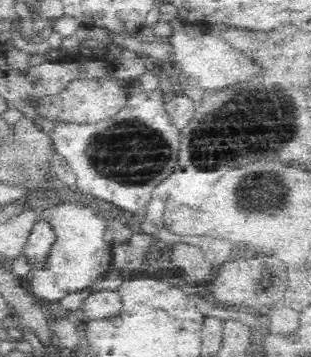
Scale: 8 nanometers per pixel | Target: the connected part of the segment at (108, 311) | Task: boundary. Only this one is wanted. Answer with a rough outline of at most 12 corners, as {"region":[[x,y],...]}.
{"region":[[93,291],[77,318],[107,320],[122,308],[118,291]]}

